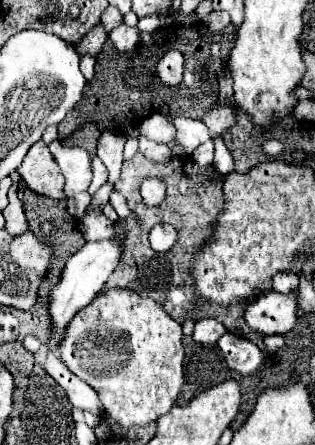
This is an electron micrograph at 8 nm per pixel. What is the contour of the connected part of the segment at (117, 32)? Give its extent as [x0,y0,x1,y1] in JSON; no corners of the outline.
[110,25,138,53]

